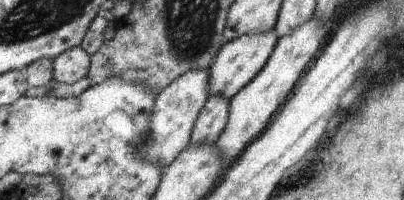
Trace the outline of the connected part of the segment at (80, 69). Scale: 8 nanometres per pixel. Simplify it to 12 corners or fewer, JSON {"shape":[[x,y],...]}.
{"shape":[[83,47],[58,55],[54,80],[74,84],[88,77],[91,55]]}

